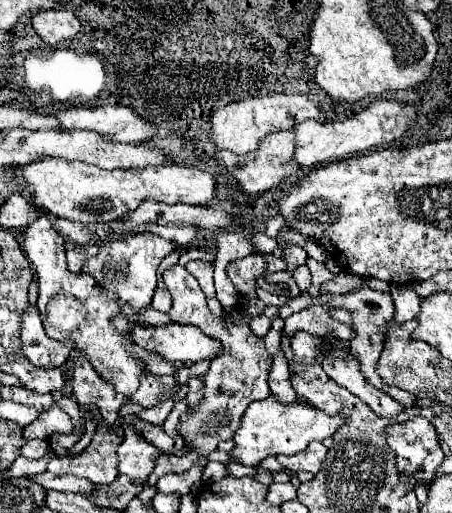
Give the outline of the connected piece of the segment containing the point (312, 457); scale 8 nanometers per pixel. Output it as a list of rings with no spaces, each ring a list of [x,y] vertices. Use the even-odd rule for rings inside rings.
[[[311,443],[305,451],[295,455],[277,455],[277,461],[291,471],[311,471],[317,473],[321,469],[321,461],[325,459],[327,447],[321,443]]]

